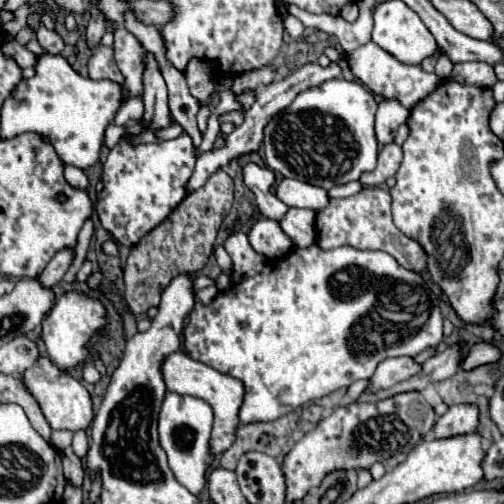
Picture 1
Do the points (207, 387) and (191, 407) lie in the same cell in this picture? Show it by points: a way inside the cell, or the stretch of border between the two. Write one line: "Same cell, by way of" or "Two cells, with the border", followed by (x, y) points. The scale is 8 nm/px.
Two cells, with the border (167, 391), (195, 396), (210, 404), (213, 410), (213, 426), (209, 439), (209, 451), (217, 459)

